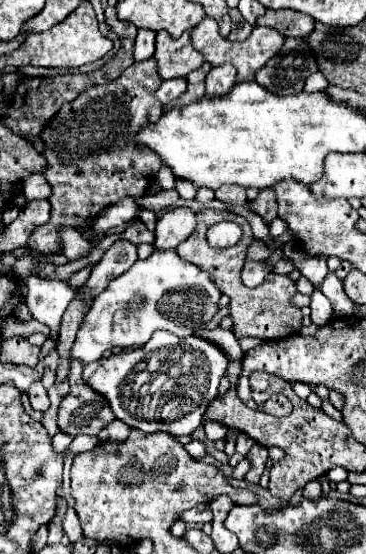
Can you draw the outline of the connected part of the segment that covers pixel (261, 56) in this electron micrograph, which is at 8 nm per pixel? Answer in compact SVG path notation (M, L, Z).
M205 16L205 18L201 20L201 24L197 24L197 26L191 30L191 44L193 44L193 48L195 48L197 52L201 52L201 54L205 56L205 60L211 62L213 66L221 66L221 64L225 64L225 62L231 62L231 64L237 68L237 72L239 72L239 76L237 76L239 82L241 82L241 80L255 80L255 72L257 72L259 68L263 68L265 62L267 62L269 58L273 58L273 56L279 52L279 48L283 46L283 40L285 40L285 36L281 36L281 34L279 34L277 30L273 30L273 28L253 26L253 30L251 30L251 34L249 34L247 40L243 40L243 42L231 42L231 40L227 40L227 38L223 38L223 36L219 34L217 22L215 22L213 18L209 18L209 16Z

